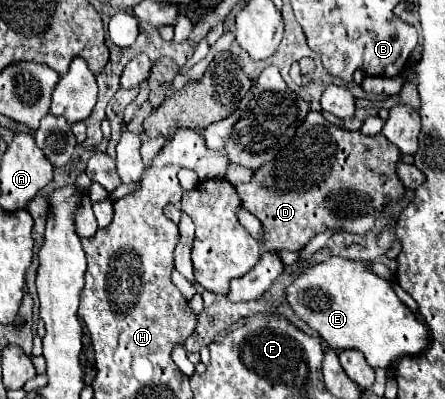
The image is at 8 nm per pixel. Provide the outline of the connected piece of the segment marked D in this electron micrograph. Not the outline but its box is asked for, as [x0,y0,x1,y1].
[237,110,403,250]

